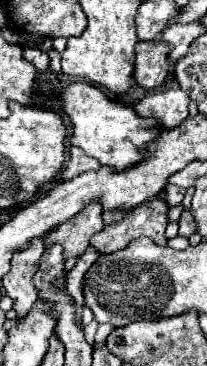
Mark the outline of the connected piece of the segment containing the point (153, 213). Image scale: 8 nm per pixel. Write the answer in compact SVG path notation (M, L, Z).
M160 197L146 201L138 207L134 207L130 213L124 215L124 219L116 225L104 227L100 233L92 237L92 245L98 253L114 253L120 249L126 249L126 245L132 239L138 237L150 237L158 245L166 245L166 225L168 225L168 205Z

